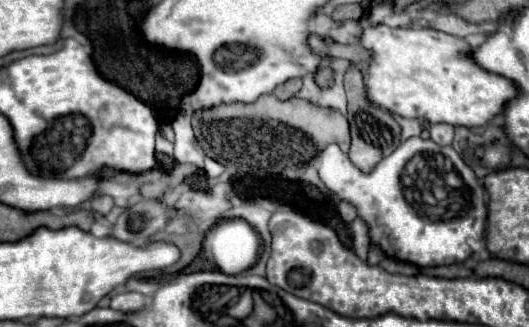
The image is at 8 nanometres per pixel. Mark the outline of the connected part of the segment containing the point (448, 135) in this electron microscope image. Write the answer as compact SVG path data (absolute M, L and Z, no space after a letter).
M433 124L433 126L429 128L429 132L431 132L431 140L433 140L433 142L437 142L437 144L441 144L441 146L449 146L449 144L453 142L453 132L455 132L455 128L453 128L451 124Z

